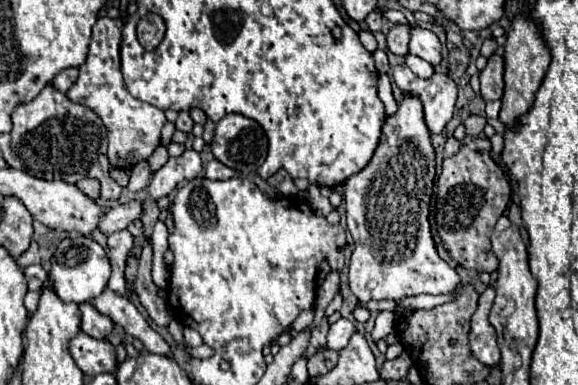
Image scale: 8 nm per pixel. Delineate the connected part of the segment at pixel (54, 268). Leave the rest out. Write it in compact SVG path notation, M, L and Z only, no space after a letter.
M85 236L65 238L55 250L53 260L51 260L51 270L49 270L49 280L55 294L63 302L75 302L75 304L89 302L91 298L99 296L103 288L107 286L109 276L111 276L111 264L103 246L99 246L97 242Z

